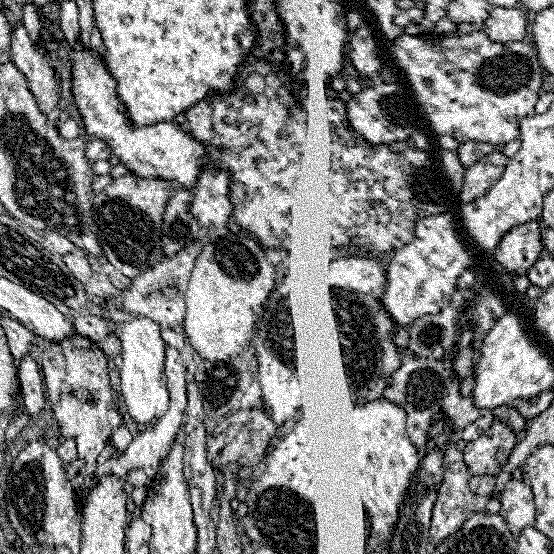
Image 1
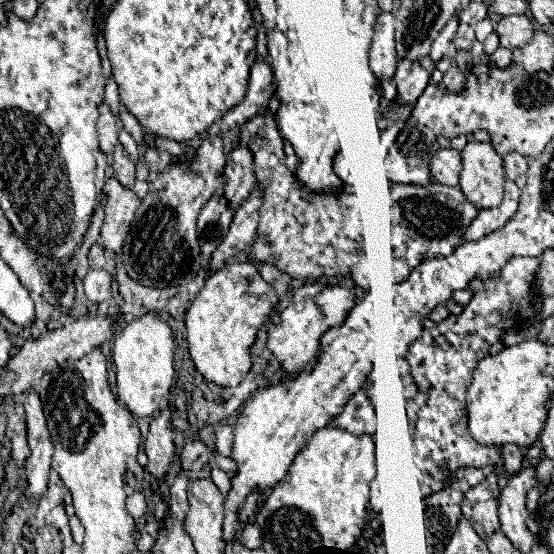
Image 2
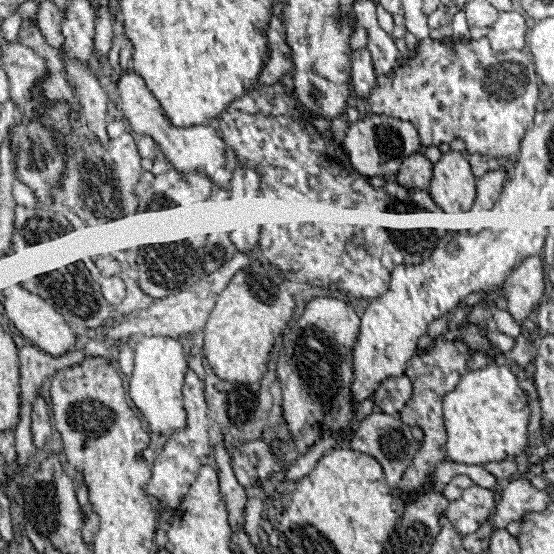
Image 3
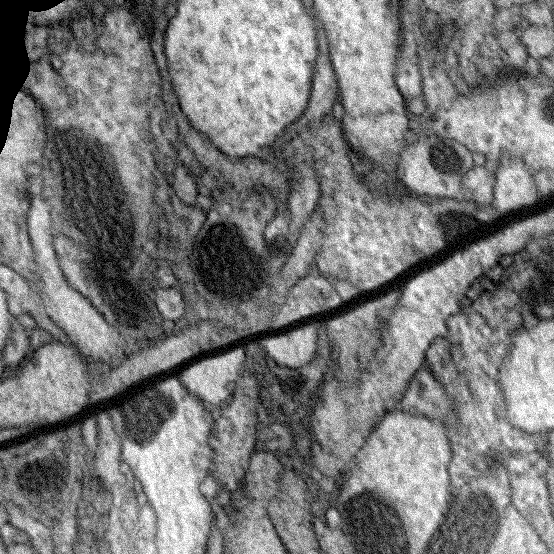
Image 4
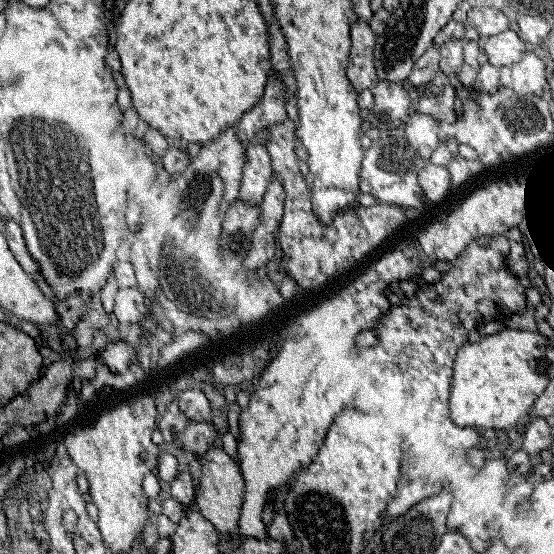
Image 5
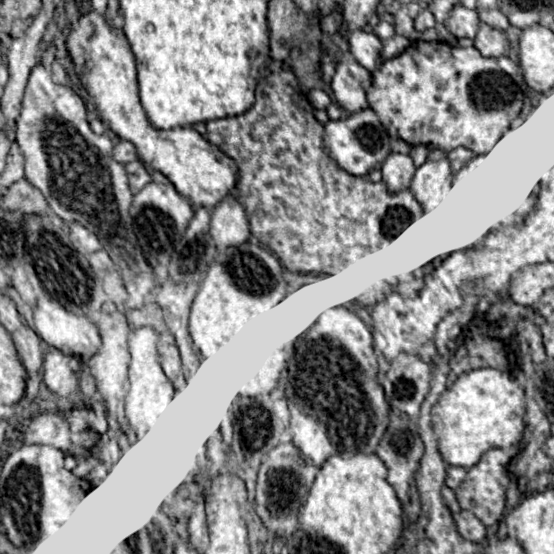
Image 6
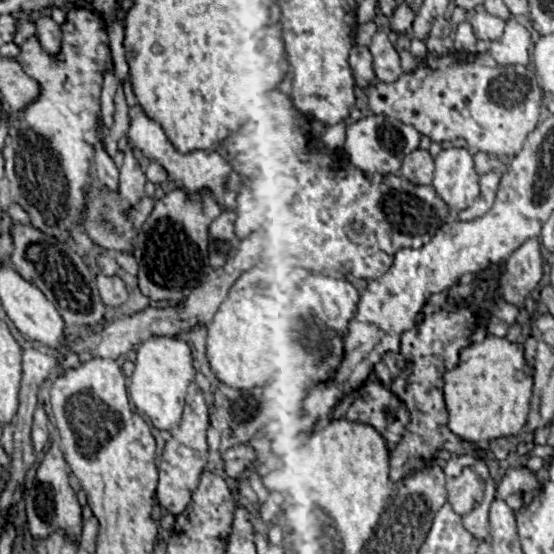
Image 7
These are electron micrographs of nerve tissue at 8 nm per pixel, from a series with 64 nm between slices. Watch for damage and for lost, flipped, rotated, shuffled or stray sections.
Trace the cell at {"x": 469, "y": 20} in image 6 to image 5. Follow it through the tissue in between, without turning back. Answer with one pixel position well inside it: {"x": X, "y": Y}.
{"x": 508, "y": 48}

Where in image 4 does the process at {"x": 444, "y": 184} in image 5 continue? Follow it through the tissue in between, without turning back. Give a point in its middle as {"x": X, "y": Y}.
{"x": 478, "y": 185}

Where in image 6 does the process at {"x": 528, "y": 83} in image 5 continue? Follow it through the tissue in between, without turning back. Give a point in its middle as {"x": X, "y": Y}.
{"x": 490, "y": 43}

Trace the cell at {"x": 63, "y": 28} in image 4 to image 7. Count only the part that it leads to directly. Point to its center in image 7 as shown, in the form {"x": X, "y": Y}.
{"x": 26, "y": 28}

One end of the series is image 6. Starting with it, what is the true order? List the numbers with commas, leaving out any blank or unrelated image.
6, 1, 3, 7, 4, 2, 5

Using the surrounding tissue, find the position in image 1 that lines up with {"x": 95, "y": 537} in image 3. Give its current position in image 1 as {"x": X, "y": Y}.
{"x": 79, "y": 516}

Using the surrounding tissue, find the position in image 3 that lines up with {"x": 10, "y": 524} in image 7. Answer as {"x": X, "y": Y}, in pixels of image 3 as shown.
{"x": 10, "y": 526}

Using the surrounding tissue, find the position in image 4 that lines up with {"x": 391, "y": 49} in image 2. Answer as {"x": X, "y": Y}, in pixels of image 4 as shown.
{"x": 415, "y": 65}

